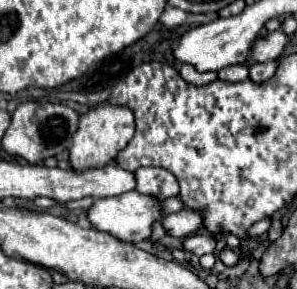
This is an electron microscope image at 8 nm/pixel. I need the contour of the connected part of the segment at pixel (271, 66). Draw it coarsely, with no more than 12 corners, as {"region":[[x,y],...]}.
{"region":[[276,61],[252,63],[250,79],[264,83],[274,75]]}

